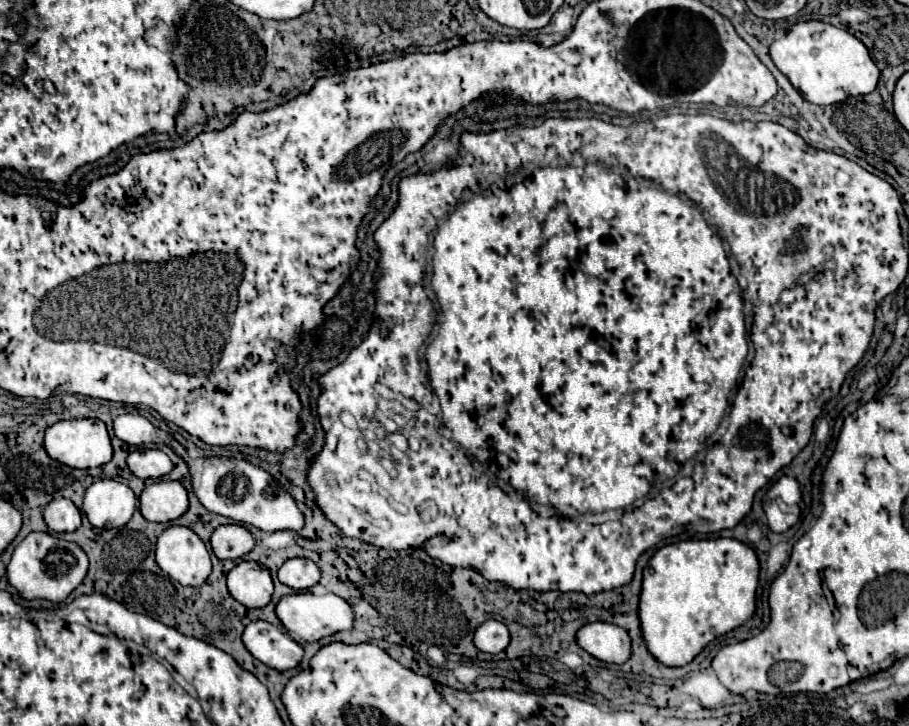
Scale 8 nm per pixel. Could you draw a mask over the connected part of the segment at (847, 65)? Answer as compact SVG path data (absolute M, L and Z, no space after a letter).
M822 21L796 23L782 39L776 39L770 45L770 57L774 65L802 93L802 97L816 105L832 105L848 97L872 93L880 75L876 63L860 39Z

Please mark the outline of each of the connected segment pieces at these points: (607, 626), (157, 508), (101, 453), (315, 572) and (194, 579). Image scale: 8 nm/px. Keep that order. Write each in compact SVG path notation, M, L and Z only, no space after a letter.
M588 623L578 631L578 643L584 651L604 663L626 663L632 655L630 635L612 623Z
M156 481L140 495L140 513L148 521L168 523L188 511L188 493L180 481Z
M70 419L58 421L46 431L44 447L52 459L60 459L60 463L68 463L68 467L90 469L106 465L112 459L112 443L104 421L100 419Z
M288 559L280 569L278 569L278 579L280 583L302 591L302 589L310 589L320 581L320 569L316 567L314 561L310 559Z
M170 527L162 531L156 543L156 563L184 587L200 587L212 571L204 541L188 527Z

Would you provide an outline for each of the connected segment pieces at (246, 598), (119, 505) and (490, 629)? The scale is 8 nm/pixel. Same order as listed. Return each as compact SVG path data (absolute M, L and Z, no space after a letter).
M242 561L228 573L228 591L250 609L266 607L274 593L270 571L256 561Z
M100 479L86 489L84 511L94 527L124 527L136 509L134 491L118 481Z
M490 619L488 623L482 623L476 629L474 645L484 653L500 653L508 647L508 643L510 643L510 633L506 625L500 621Z

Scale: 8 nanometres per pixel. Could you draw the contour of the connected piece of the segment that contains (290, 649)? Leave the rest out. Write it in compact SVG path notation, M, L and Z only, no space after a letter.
M252 621L244 629L242 641L258 661L278 671L294 669L304 657L304 649L294 639L266 621Z

